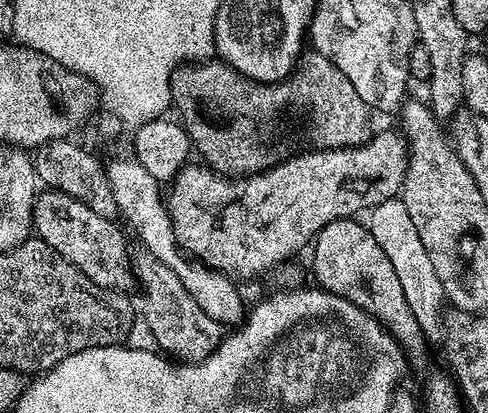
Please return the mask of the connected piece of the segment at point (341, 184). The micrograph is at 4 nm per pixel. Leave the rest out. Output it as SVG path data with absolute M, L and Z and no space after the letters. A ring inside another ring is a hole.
M398 130L382 132L377 136L378 133L365 144L355 148L324 148L302 152L299 156L287 155L270 168L263 168L261 172L255 172L252 176L234 179L220 176L213 168L201 163L187 163L173 173L172 183L176 186L176 192L168 192L165 197L166 209L170 212L178 247L183 253L205 264L207 268L223 272L238 282L248 279L249 276L260 275L265 268L274 268L277 264L284 263L297 248L302 248L305 244L307 247L328 222L357 217L357 212L365 213L386 199L392 199L401 193L408 166L408 141ZM222 190L226 200L232 200L232 194L240 194L236 196L238 202L234 204L238 204L238 210L244 212L244 224L226 224L226 232L218 232L218 226L208 226L212 230L206 230L206 226L202 224L208 220L208 216L218 218Z

